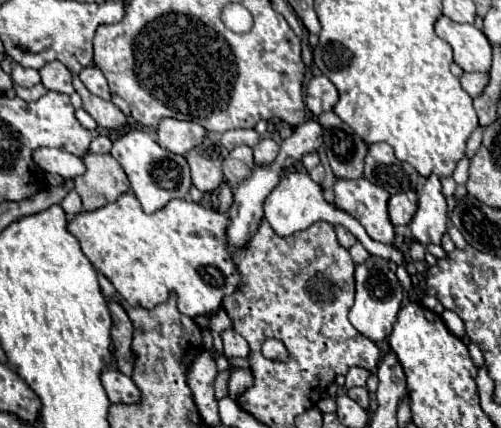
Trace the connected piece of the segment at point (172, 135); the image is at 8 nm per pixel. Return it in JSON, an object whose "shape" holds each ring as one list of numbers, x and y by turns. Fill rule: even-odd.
{"shape":[[170,117,162,119,156,129,158,145,162,149,174,151,178,155,184,155,186,151,196,147,204,135,206,135,206,131,202,127,198,127,198,123,178,121,178,119,170,119]]}

